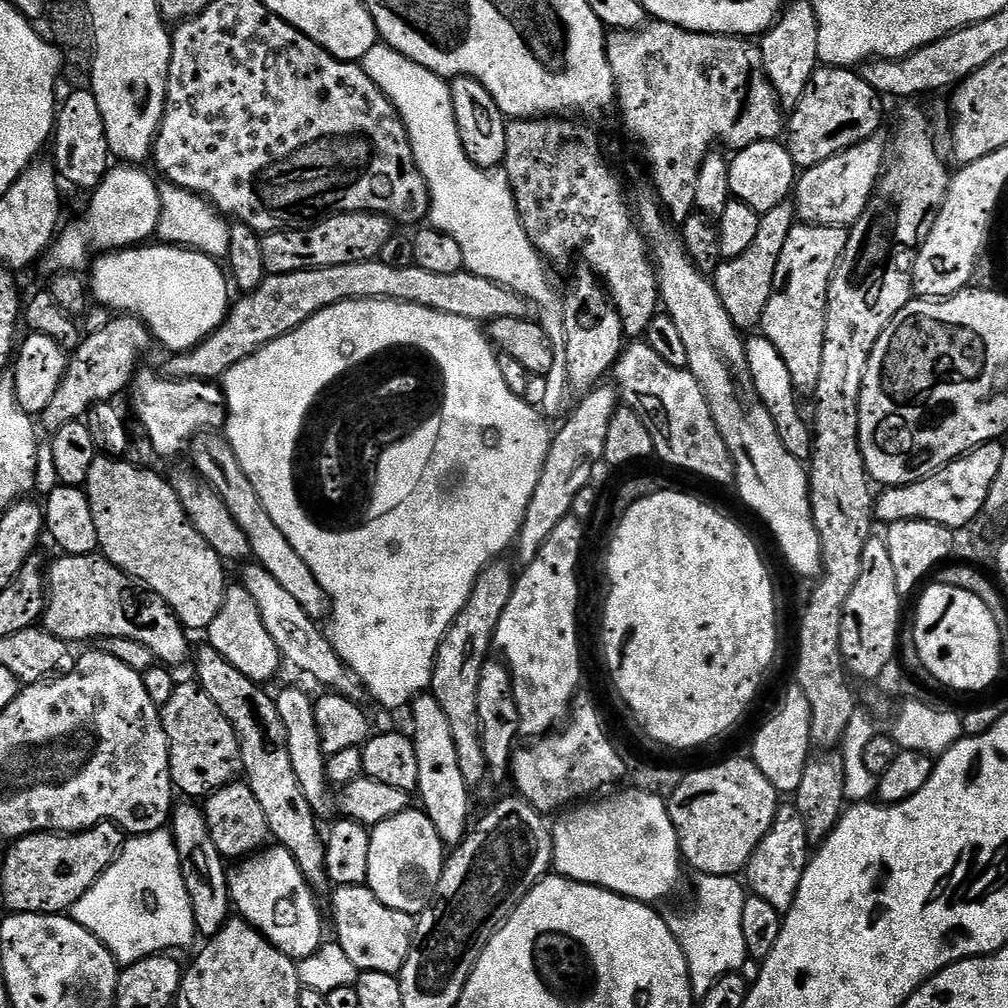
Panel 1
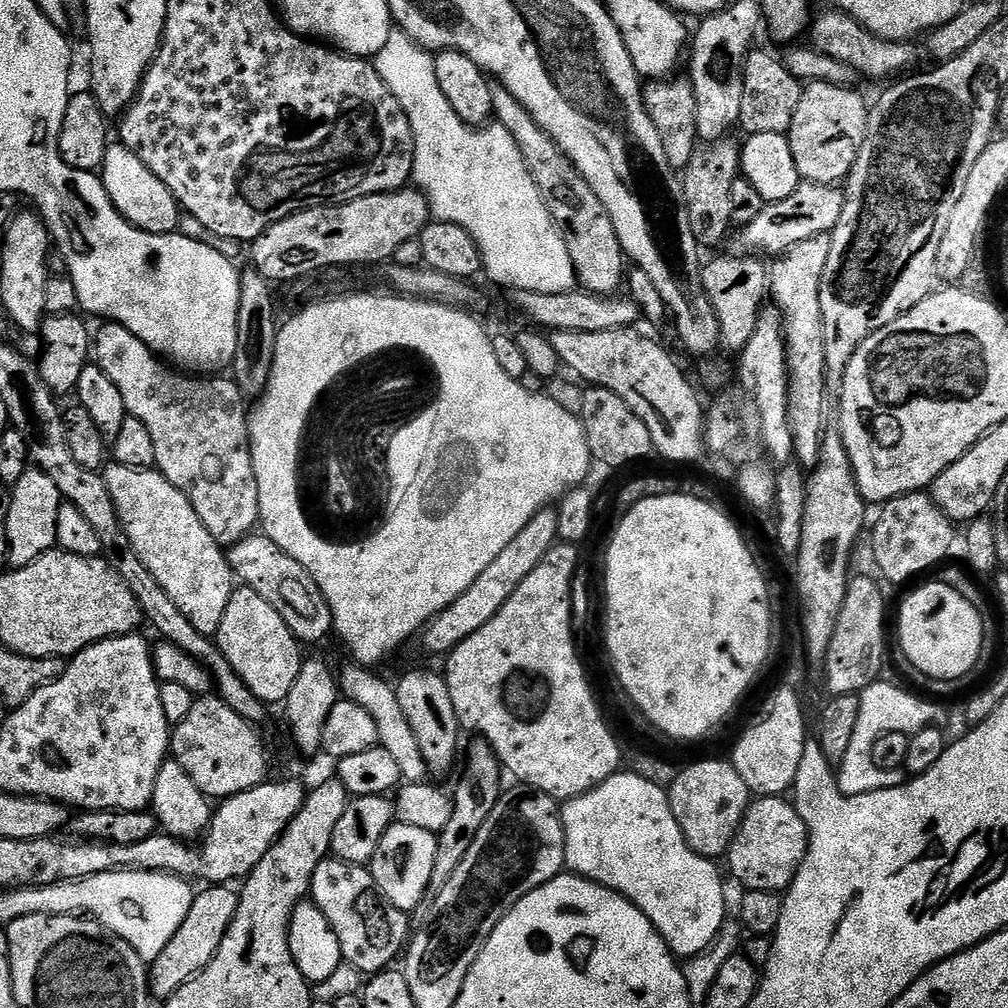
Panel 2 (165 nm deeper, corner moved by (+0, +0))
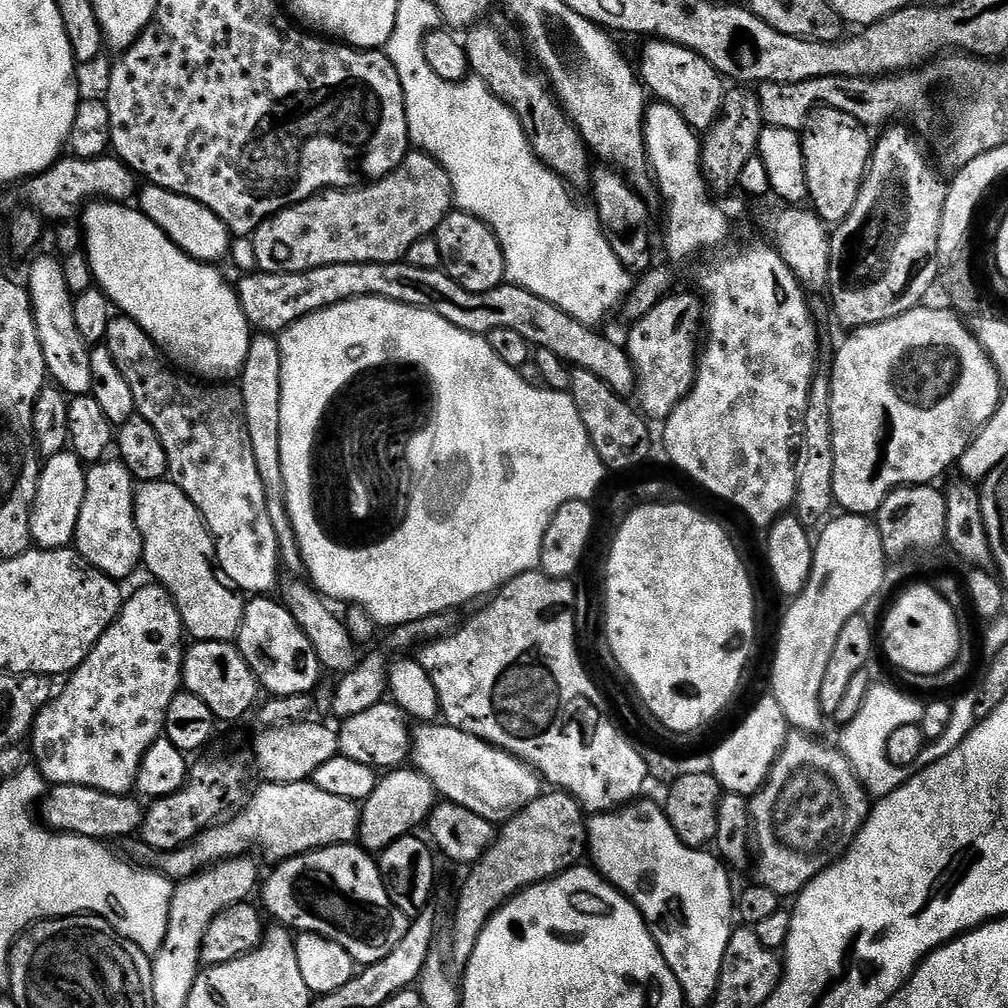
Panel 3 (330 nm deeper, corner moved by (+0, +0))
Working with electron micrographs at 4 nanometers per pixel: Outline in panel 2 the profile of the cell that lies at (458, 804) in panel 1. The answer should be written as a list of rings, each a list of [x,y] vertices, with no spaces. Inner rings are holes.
[[[439,671],[408,672],[400,681],[395,681],[394,687],[398,694],[398,706],[402,706],[402,714],[406,714],[410,730],[414,730],[414,742],[418,742],[418,750],[422,750],[429,773],[433,777],[446,775],[456,760],[462,729],[443,675]]]

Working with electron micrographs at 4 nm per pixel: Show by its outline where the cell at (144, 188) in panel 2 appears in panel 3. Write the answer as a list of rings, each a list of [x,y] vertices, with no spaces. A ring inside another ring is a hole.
[[[148,184],[139,189],[139,200],[139,211],[148,216],[150,222],[158,225],[193,260],[220,262],[216,260],[222,259],[223,256],[225,259],[229,255],[230,233],[228,227],[206,206],[194,202],[194,198],[183,196],[182,194],[174,194],[170,190],[159,188],[156,184]]]

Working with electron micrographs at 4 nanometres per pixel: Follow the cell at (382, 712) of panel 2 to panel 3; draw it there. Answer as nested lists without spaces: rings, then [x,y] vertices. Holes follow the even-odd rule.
[[[424,722],[412,728],[410,764],[434,785],[437,793],[447,803],[466,806],[466,810],[474,810],[474,814],[493,822],[509,820],[529,802],[542,795],[542,777],[535,768],[523,764],[516,756],[495,748],[474,734],[466,734],[443,722]]]

